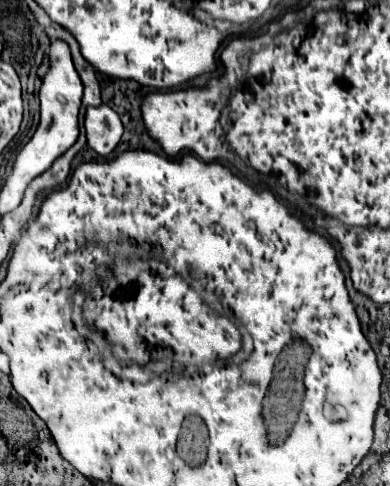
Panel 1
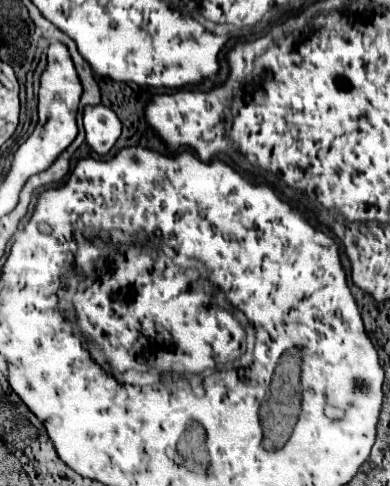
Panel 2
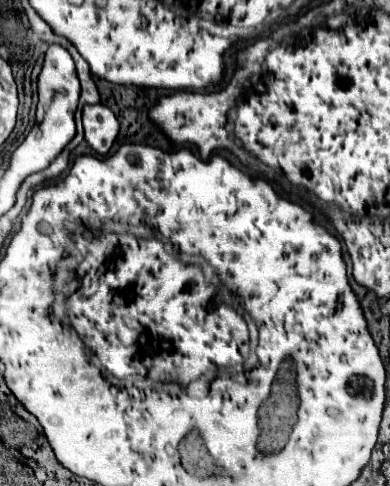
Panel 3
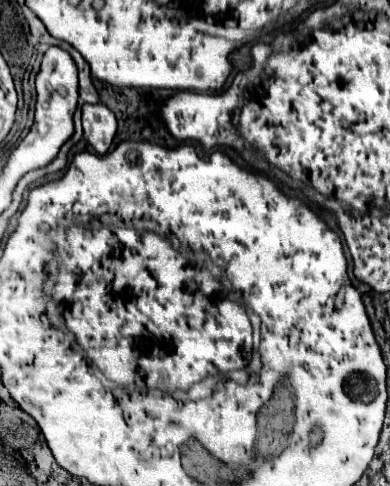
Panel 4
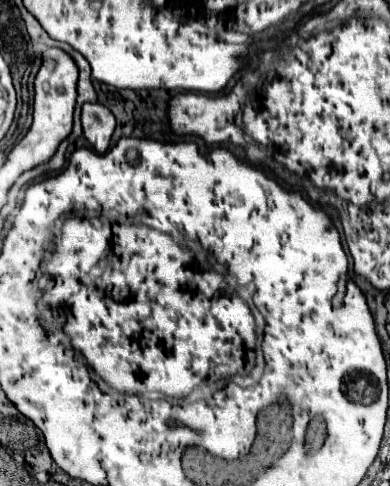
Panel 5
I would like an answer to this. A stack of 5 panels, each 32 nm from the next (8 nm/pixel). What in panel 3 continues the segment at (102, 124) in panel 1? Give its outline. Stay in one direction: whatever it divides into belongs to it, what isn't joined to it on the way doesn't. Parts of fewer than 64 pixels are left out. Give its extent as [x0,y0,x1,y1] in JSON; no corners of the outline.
[82,106,120,154]

